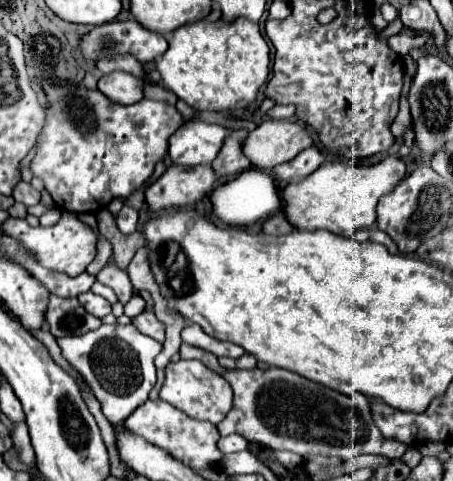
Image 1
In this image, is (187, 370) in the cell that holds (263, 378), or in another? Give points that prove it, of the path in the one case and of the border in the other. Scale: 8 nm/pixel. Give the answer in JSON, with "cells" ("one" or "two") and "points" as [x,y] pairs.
{"cells":"two","points":[[181,358],[202,361],[206,367],[222,375],[226,379],[227,384],[231,385],[233,405],[228,416],[217,426]]}

